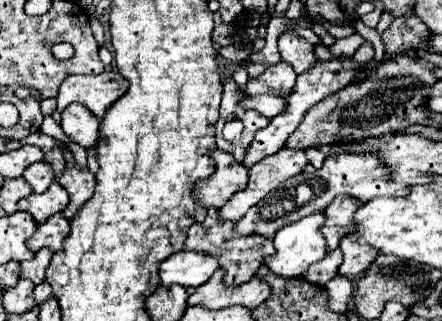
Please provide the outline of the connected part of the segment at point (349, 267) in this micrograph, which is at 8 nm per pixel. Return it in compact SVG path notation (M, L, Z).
M354 236L342 238L340 244L342 244L342 252L344 252L344 262L342 262L338 274L342 274L342 276L354 278L354 276L366 272L366 268L370 268L370 264L378 256L376 248L372 248L368 244L360 244Z

